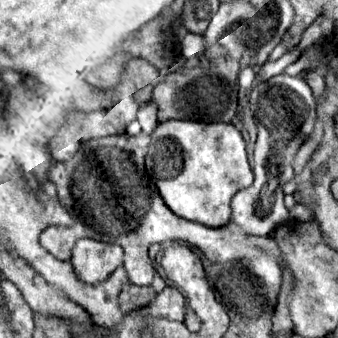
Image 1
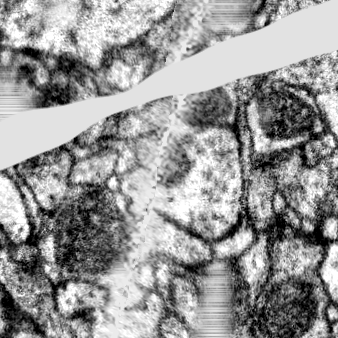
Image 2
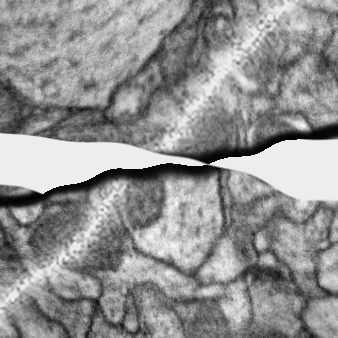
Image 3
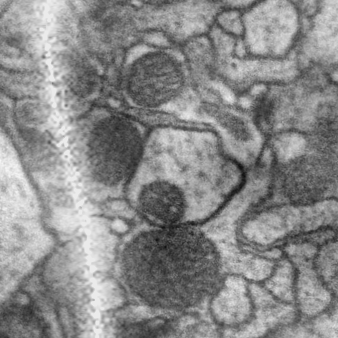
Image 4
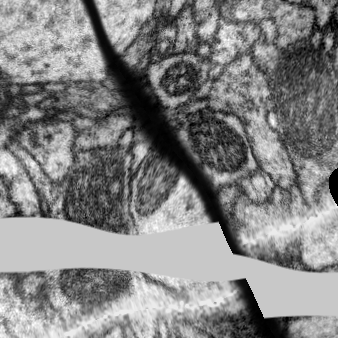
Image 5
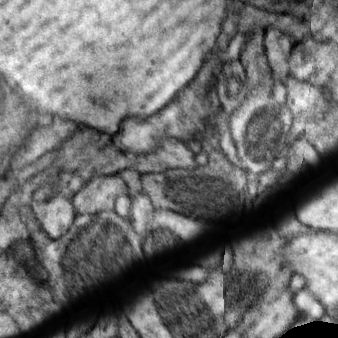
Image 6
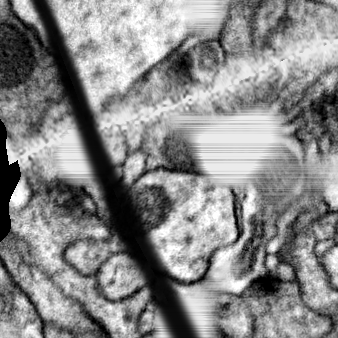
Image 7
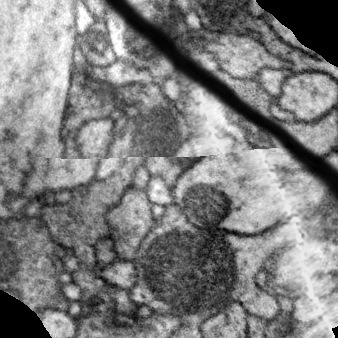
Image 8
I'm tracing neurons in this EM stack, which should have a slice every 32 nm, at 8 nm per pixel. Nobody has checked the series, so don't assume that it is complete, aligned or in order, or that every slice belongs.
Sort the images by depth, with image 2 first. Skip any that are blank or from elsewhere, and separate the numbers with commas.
2, 5, 3, 6, 4, 7, 1, 8

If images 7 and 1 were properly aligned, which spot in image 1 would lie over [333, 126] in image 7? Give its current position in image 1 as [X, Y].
[335, 63]

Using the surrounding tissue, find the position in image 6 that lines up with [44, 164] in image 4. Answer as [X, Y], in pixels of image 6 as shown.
[189, 113]

